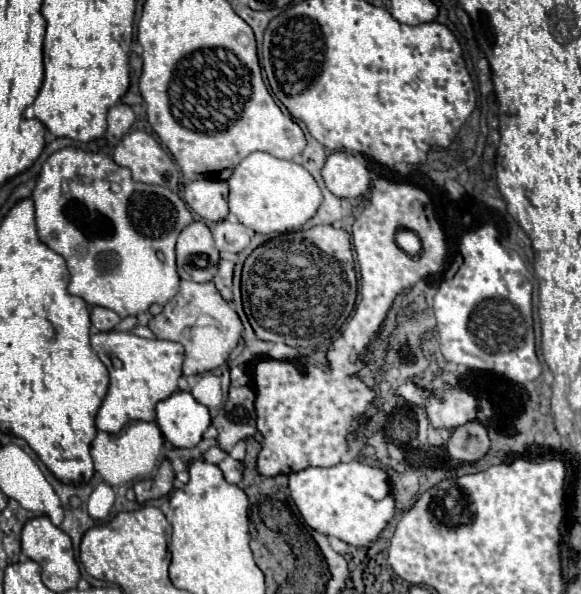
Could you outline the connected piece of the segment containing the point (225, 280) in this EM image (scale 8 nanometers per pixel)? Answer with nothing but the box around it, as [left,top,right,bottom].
[214,260,234,300]

